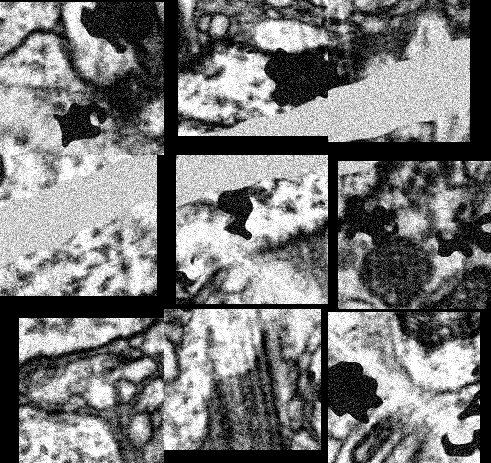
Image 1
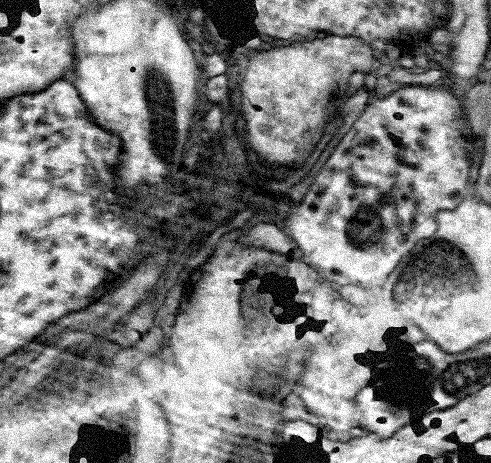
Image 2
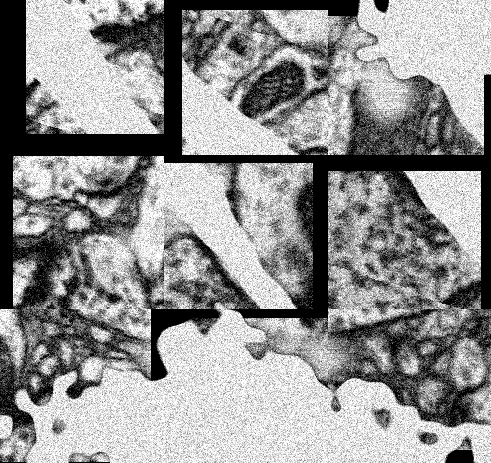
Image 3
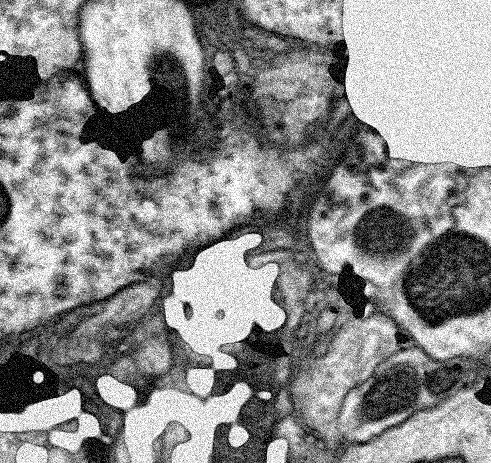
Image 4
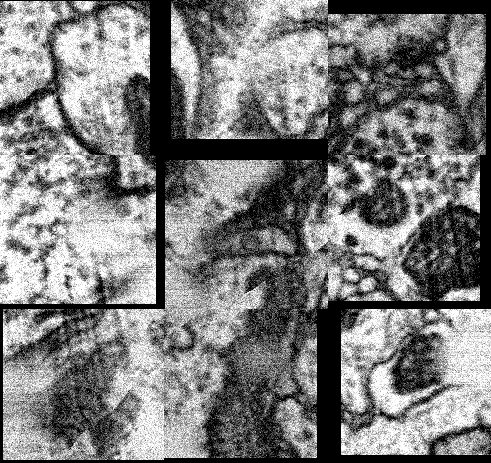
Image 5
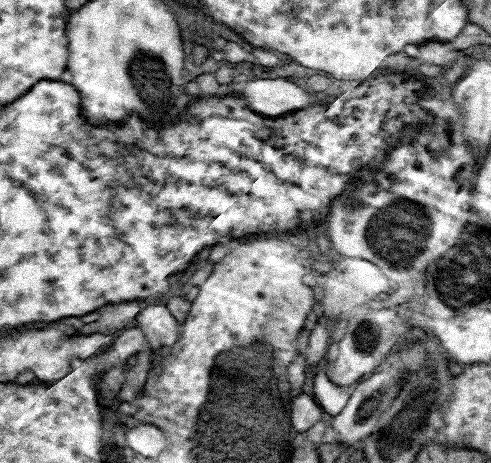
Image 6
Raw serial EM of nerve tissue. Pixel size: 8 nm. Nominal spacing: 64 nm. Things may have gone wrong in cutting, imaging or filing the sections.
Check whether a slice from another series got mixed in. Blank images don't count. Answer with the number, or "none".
none

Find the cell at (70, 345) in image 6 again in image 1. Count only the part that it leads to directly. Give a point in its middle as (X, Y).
(96, 380)

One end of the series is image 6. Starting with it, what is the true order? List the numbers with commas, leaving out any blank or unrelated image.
6, 1, 3, 4, 5, 2

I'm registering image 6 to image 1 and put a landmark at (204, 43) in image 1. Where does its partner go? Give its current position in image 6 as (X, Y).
(194, 106)

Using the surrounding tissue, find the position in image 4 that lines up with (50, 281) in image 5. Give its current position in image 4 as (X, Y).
(72, 269)

